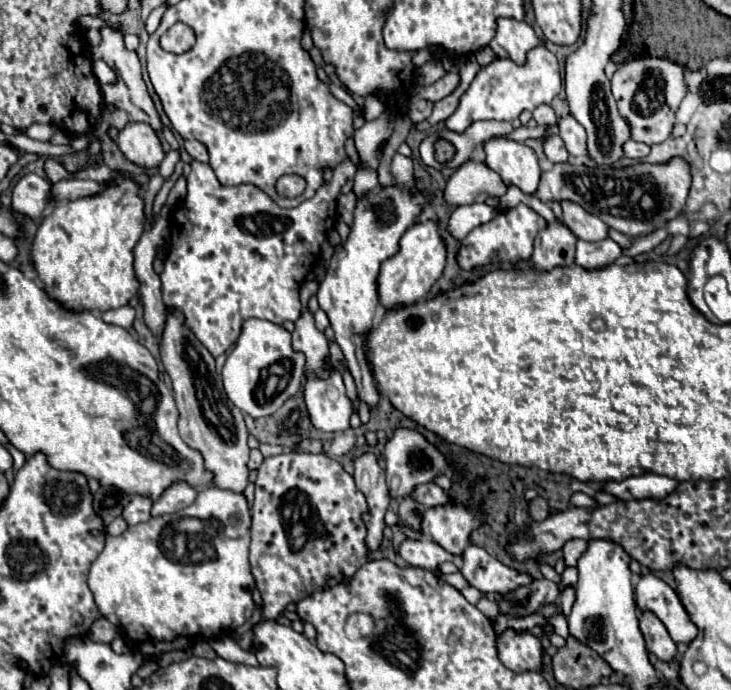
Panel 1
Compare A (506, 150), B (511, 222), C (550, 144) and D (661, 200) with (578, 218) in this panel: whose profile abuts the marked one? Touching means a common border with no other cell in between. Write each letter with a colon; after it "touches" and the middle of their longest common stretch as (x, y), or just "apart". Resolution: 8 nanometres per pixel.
A: apart
B: apart
C: apart
D: touches (587, 211)

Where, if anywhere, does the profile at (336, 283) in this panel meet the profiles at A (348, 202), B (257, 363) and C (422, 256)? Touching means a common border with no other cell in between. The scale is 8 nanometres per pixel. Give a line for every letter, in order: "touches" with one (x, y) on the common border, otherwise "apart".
A: touches (353, 213)
B: apart
C: touches (386, 259)

